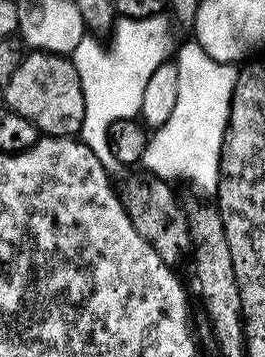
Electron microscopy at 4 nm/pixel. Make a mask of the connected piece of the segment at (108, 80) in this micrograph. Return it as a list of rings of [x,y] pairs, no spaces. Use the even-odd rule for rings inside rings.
[[[119,16],[113,25],[112,43],[106,49],[100,45],[95,36],[82,38],[74,50],[71,59],[80,76],[81,88],[84,91],[85,117],[80,138],[95,153],[97,159],[114,173],[120,164],[112,156],[108,132],[118,120],[133,118],[128,111],[128,103],[134,103],[134,81],[140,79],[140,25],[138,20]]]

